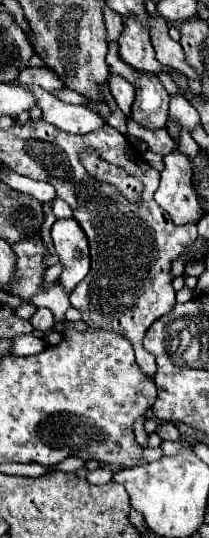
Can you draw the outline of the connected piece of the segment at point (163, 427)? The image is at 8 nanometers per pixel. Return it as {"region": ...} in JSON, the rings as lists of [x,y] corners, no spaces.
{"region":[[[159,423],[157,433],[163,441],[177,441],[179,439],[179,429],[173,423]]]}

